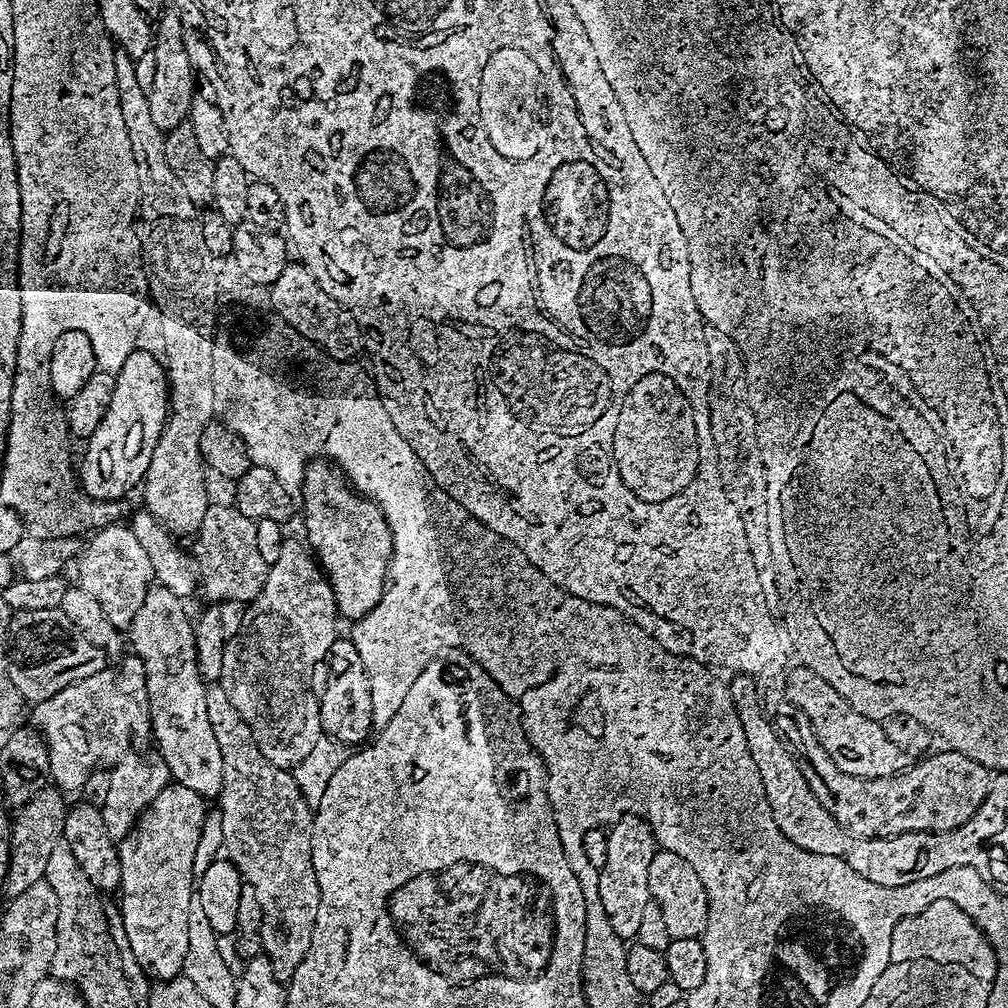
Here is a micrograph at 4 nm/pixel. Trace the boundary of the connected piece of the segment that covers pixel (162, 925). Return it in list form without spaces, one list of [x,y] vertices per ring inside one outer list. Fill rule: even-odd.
[[[170,782],[161,790],[158,798],[150,802],[150,806],[140,815],[132,831],[118,844],[120,850],[118,892],[119,896],[121,895],[118,907],[126,926],[126,938],[130,938],[130,950],[135,967],[137,969],[140,967],[146,975],[153,976],[151,979],[156,982],[173,980],[184,970],[184,959],[188,949],[190,902],[194,899],[194,873],[197,871],[196,863],[198,863],[196,851],[200,833],[205,827],[204,805],[206,800],[194,790]]]

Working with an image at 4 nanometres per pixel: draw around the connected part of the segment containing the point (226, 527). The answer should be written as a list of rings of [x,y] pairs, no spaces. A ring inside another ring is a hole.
[[[213,503],[208,507],[198,533],[200,545],[196,548],[196,556],[200,559],[200,580],[204,583],[204,592],[212,599],[209,601],[237,600],[247,605],[258,598],[268,577],[269,565],[262,562],[262,554],[258,554],[258,541],[254,539],[257,535],[256,521],[246,518],[246,514],[242,514],[235,506],[223,508]]]

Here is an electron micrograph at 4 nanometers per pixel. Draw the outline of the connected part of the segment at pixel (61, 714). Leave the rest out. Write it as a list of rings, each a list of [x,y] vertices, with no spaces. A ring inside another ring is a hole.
[[[134,654],[126,656],[116,669],[105,666],[100,672],[75,680],[50,698],[35,701],[31,723],[48,743],[49,777],[65,794],[79,793],[93,771],[121,760],[129,751],[132,735],[149,735],[146,670],[142,658]]]

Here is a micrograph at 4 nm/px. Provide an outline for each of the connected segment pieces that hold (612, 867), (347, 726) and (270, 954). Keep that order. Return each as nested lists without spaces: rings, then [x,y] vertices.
[[[623,816],[607,829],[607,833],[606,866],[599,868],[598,894],[602,898],[602,906],[606,906],[610,926],[614,926],[614,934],[618,934],[620,940],[632,942],[642,927],[646,906],[653,903],[648,879],[650,862],[654,862],[654,854],[658,851],[656,836],[648,821],[640,816]]]
[[[337,638],[328,651],[327,664],[330,682],[326,682],[326,694],[320,698],[320,727],[323,735],[345,746],[363,745],[373,735],[374,725],[370,678],[366,674],[362,654],[358,654],[358,646],[354,646],[351,638]]]
[[[212,682],[206,687],[206,714],[210,714],[210,726],[214,726],[214,738],[218,738],[218,750],[222,750],[222,774],[224,785],[218,797],[220,825],[218,831],[227,859],[240,872],[243,883],[254,886],[254,894],[262,906],[262,952],[273,964],[281,982],[291,981],[296,968],[306,958],[314,934],[314,922],[318,922],[320,891],[318,878],[312,865],[312,817],[313,805],[306,802],[295,775],[289,769],[274,766],[262,750],[250,730],[250,726],[234,710],[230,698],[226,698],[223,683]]]

